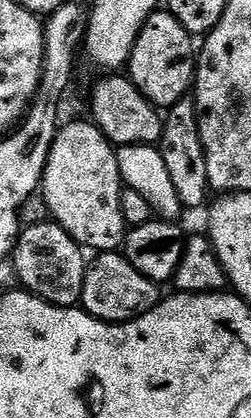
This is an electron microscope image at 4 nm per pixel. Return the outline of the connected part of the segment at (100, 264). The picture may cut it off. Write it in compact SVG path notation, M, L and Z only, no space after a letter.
M118 251L101 252L94 259L87 265L83 283L83 311L93 318L104 320L106 324L126 324L128 320L135 320L158 306L161 299L160 285L137 271L128 262L126 255Z

